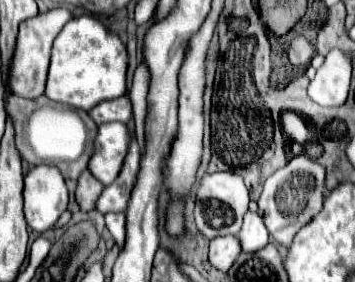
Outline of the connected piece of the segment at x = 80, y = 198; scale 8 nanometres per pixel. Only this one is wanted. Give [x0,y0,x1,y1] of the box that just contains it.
[75,171,103,213]

